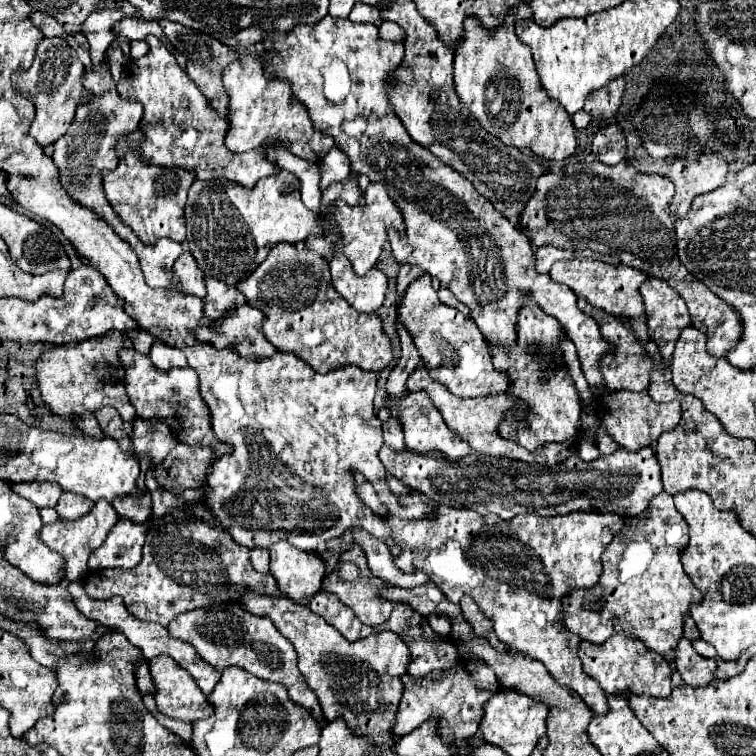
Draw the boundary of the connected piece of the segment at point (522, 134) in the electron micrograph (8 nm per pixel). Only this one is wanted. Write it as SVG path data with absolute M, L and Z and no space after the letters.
M513 12L495 32L481 28L479 20L465 20L465 38L455 48L455 92L491 136L509 148L529 150L541 160L563 162L575 154L575 126L559 104L547 100L539 82L531 48L517 40Z

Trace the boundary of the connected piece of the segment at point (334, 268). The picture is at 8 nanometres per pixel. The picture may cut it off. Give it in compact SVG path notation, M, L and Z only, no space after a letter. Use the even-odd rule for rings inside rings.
M335 250L335 258L331 260L331 276L333 276L333 288L359 312L373 314L377 308L381 308L385 290L387 290L387 276L371 268L365 276L357 276L353 268L349 266L349 260Z

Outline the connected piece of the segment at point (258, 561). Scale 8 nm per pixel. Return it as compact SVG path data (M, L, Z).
M253 548L251 550L251 564L257 572L269 574L269 550L267 548Z

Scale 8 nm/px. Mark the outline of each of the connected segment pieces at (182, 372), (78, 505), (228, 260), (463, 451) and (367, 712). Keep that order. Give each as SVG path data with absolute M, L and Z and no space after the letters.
M127 348L121 352L121 364L125 366L125 388L129 394L131 404L137 410L137 416L149 418L161 418L169 428L175 432L175 436L181 442L187 444L203 444L215 448L215 460L221 454L227 454L231 448L227 444L215 440L215 434L211 430L211 418L207 414L207 404L203 402L199 394L199 382L193 368L171 368L171 372L157 372L151 364L149 356L143 356L135 352L133 348Z
M63 492L61 498L59 498L59 504L55 506L55 510L57 510L59 518L77 520L77 518L83 518L85 514L89 514L93 506L95 506L95 502L87 500L85 496L75 496L71 492Z
M285 170L279 176L267 176L259 180L259 186L251 190L227 180L195 180L185 204L185 222L189 250L199 268L231 286L249 276L251 270L255 270L255 266L267 258L269 250L277 242L297 244L307 236L323 232L319 216L307 210L301 202L299 180Z
M391 394L385 396L387 404L389 404L389 412L393 418L399 420L401 428L403 428L403 434L405 434L405 446L417 454L429 454L433 450L437 452L443 452L445 456L457 460L457 458L465 458L467 454L471 454L471 446L467 442L463 442L461 438L457 438L449 428L447 424L443 422L443 416L439 414L439 410L431 404L427 406L407 406L405 402L405 396L403 398L395 398Z
M243 592L239 598L239 604L255 616L269 616L275 624L275 628L293 644L293 648L299 654L299 670L303 672L303 678L307 686L315 692L319 698L321 710L327 720L343 718L347 726L351 728L353 736L357 738L367 738L371 744L395 744L391 740L391 728L395 720L395 712L403 694L403 684L401 676L407 672L407 662L409 662L409 652L403 640L395 632L379 632L371 634L359 642L347 642L335 628L331 628L321 616L313 614L309 606L305 604L295 604L287 600L285 596L265 596L257 592Z

